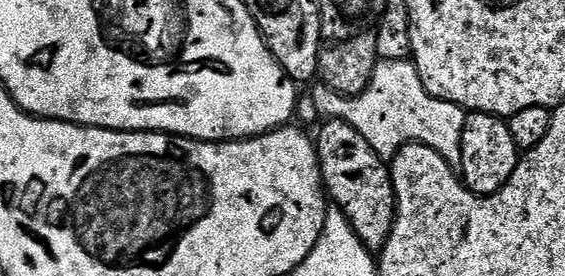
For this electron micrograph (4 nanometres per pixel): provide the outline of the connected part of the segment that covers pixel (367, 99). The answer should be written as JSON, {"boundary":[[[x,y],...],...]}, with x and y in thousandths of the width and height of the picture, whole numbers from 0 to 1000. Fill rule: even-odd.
{"boundary":[[[676,214],[665,246],[651,319],[628,351],[604,344],[570,297],[552,308],[547,351],[556,362],[566,424],[588,438],[607,438],[621,449],[632,475],[641,478],[644,500],[674,572],[692,580],[722,518],[745,514],[752,529],[770,536],[784,562],[795,594],[805,609],[814,605],[818,587],[818,500],[823,478],[827,406],[816,384],[802,370],[788,370],[779,355],[765,355],[754,330],[752,297],[740,261],[736,228],[717,214],[713,221],[685,221]]]}

